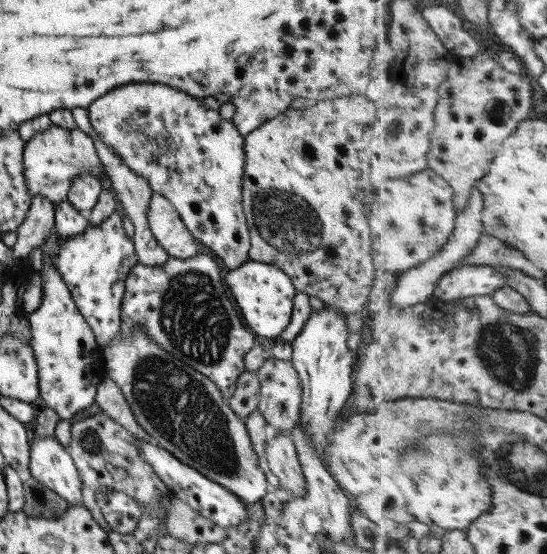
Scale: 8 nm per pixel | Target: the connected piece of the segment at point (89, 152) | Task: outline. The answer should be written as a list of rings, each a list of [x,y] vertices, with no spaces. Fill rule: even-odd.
[[[52,125],[44,133],[32,135],[25,141],[22,152],[25,184],[32,196],[42,196],[53,204],[67,199],[67,191],[77,175],[87,173],[99,181],[107,178],[98,159],[93,141],[88,135],[76,129],[60,129]]]

